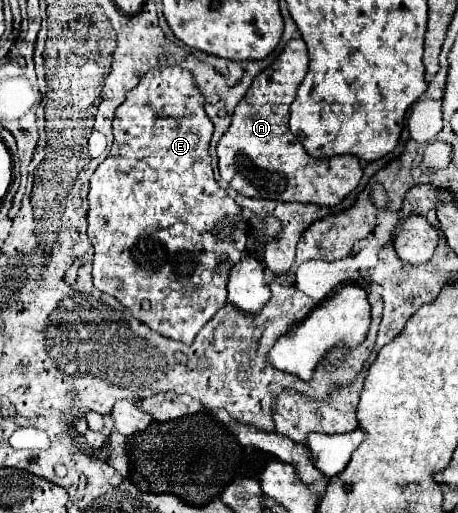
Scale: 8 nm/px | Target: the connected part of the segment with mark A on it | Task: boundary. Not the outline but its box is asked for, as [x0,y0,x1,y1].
[217,38,363,206]

